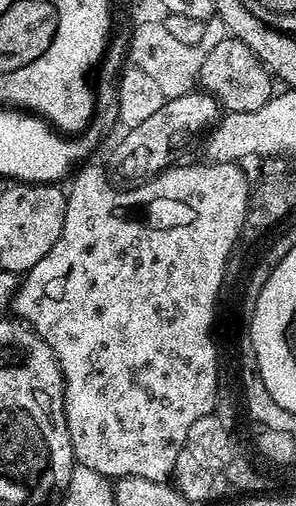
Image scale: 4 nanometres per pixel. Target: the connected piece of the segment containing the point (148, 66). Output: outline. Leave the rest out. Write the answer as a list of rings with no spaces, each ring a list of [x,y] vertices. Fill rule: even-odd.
[[[219,17],[207,20],[204,27],[205,32],[197,44],[185,45],[164,28],[163,22],[140,23],[136,28],[133,26],[128,41],[128,59],[131,66],[148,74],[157,83],[158,89],[162,89],[165,100],[189,94],[197,86],[206,53],[210,53],[210,49],[214,49],[214,45],[218,45],[218,41],[226,37],[224,22]]]

